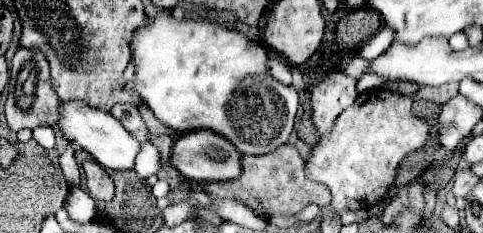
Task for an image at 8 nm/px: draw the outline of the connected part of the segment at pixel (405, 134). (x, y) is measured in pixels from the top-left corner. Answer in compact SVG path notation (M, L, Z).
M455 86L421 88L413 96L403 96L389 90L381 90L381 94L359 94L357 102L337 116L331 136L313 148L313 154L305 166L307 178L331 190L333 210L337 212L377 204L393 186L395 170L403 156L425 148L429 142L429 124L411 112L417 96L443 104L455 94Z

